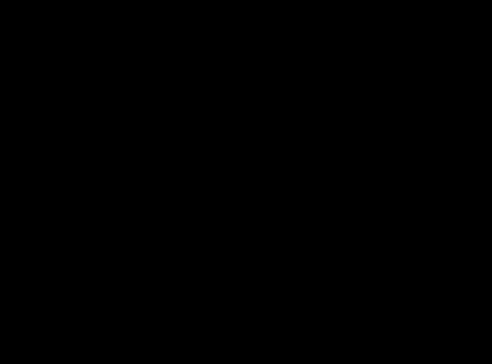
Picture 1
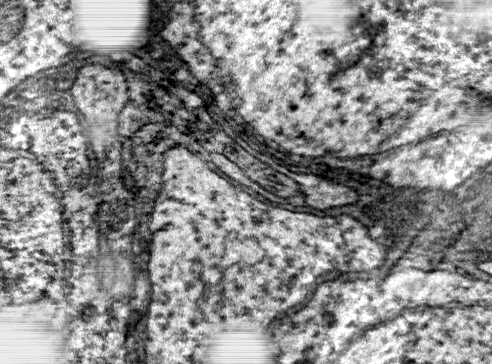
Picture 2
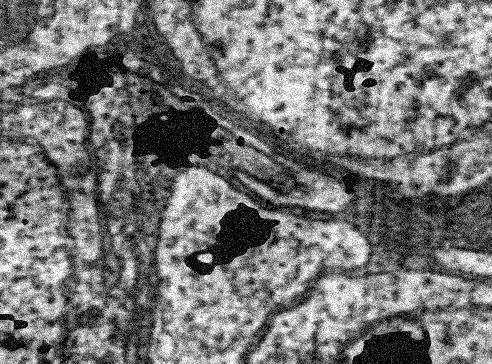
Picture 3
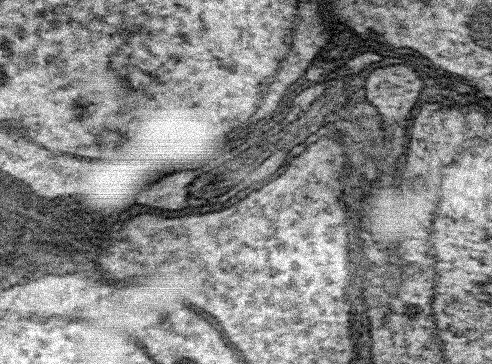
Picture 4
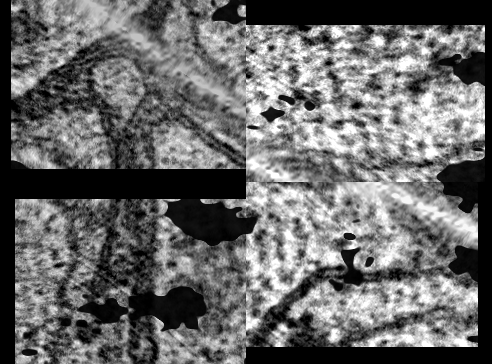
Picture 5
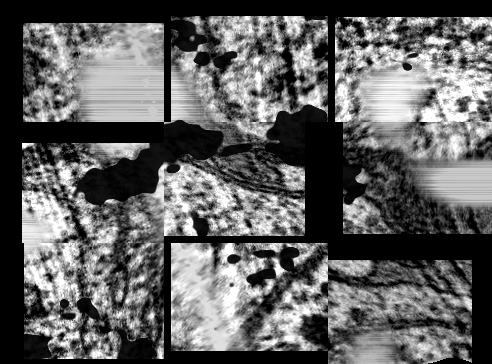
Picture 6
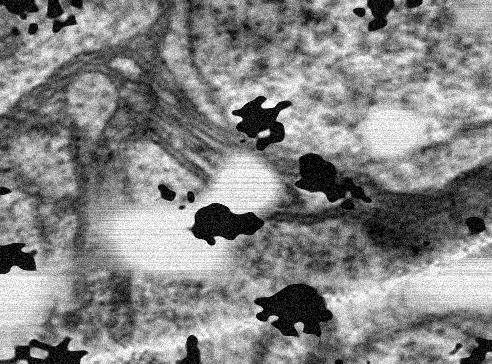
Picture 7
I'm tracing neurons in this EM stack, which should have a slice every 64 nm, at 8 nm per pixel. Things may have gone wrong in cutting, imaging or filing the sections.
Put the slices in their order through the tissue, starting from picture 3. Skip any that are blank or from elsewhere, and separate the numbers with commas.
3, 2, 4, 6, 7, 5

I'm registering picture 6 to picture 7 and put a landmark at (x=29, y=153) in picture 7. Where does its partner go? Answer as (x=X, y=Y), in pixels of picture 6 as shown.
(x=57, y=178)

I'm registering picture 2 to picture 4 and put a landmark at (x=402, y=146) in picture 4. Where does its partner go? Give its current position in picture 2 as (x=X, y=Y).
(x=92, y=153)

